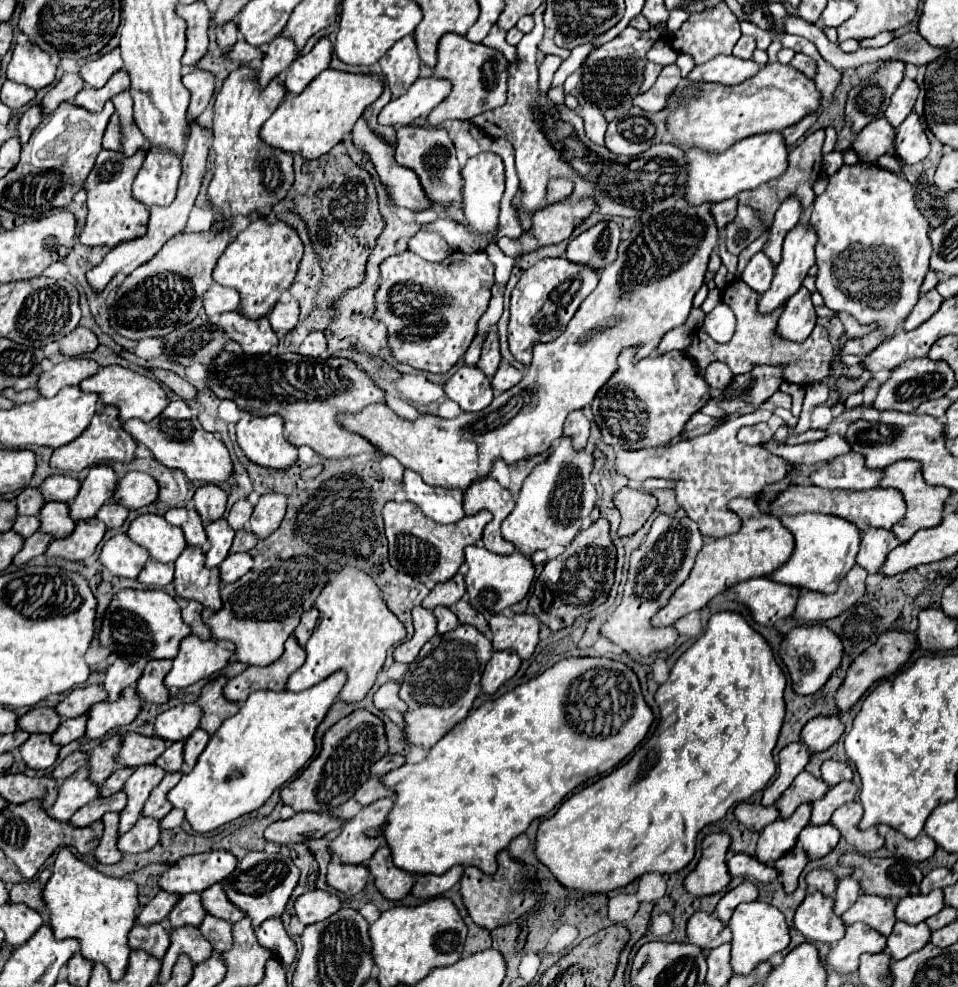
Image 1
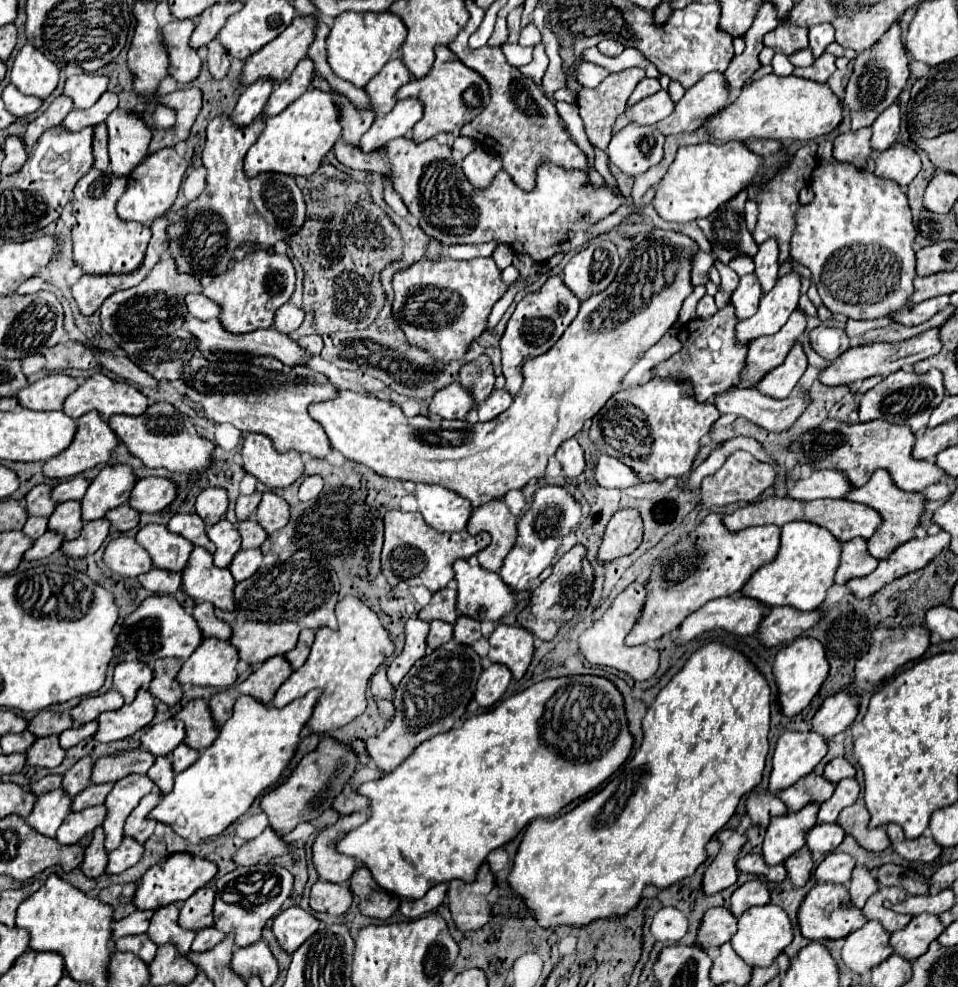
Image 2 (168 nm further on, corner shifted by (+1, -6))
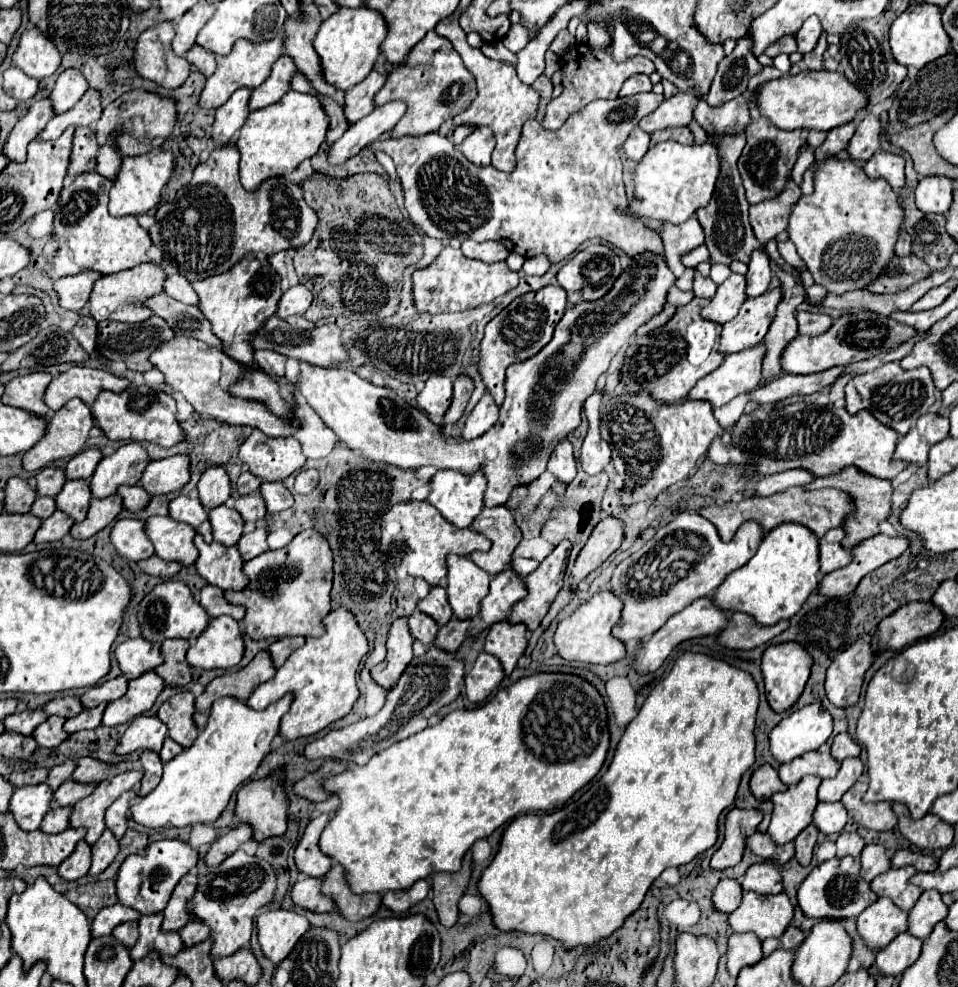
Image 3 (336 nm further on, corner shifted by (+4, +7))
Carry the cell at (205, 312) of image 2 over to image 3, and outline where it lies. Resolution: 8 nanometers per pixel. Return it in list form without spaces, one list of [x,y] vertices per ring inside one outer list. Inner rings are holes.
[[[170,275],[170,277],[166,277],[166,281],[164,281],[164,291],[170,295],[170,297],[174,297],[174,299],[178,299],[178,301],[182,301],[182,303],[188,303],[188,305],[196,305],[196,291],[192,289],[192,285],[186,281],[186,277],[182,277],[182,275]]]

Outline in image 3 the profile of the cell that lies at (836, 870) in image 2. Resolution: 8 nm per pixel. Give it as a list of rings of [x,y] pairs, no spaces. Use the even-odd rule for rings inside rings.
[[[840,833],[840,837],[836,839],[836,847],[838,847],[838,857],[844,857],[844,855],[852,855],[852,857],[858,857],[864,849],[864,839],[858,835],[858,833]]]

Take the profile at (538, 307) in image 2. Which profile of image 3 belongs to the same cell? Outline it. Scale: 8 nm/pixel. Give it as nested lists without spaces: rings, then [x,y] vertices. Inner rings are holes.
[[[546,285],[546,289],[518,297],[516,301],[512,301],[512,305],[502,309],[496,315],[496,319],[492,319],[486,325],[484,339],[480,341],[478,371],[482,375],[482,383],[486,391],[494,397],[498,407],[504,401],[504,373],[508,365],[534,357],[552,339],[554,327],[562,319],[566,305],[568,301],[566,301],[564,289],[560,289],[558,285]]]

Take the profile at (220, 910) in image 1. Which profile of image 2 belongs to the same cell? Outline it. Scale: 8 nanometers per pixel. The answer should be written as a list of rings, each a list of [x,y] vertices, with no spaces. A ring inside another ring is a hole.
[[[205,886],[197,890],[189,900],[183,902],[179,924],[189,930],[201,930],[215,924],[213,918],[213,904],[215,904],[215,892],[213,888]]]

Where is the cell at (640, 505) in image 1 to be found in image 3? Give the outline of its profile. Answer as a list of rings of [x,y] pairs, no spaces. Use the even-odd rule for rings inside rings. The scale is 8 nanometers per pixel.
[[[604,517],[592,531],[588,543],[582,547],[576,565],[572,569],[570,589],[576,591],[578,583],[588,577],[594,569],[598,569],[622,543],[624,531],[622,523],[616,517]]]

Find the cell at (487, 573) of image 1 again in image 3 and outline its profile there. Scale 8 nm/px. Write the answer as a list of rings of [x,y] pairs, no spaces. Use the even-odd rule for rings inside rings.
[[[448,555],[448,601],[456,619],[472,619],[480,611],[480,601],[488,595],[490,577],[472,563],[470,557]]]

